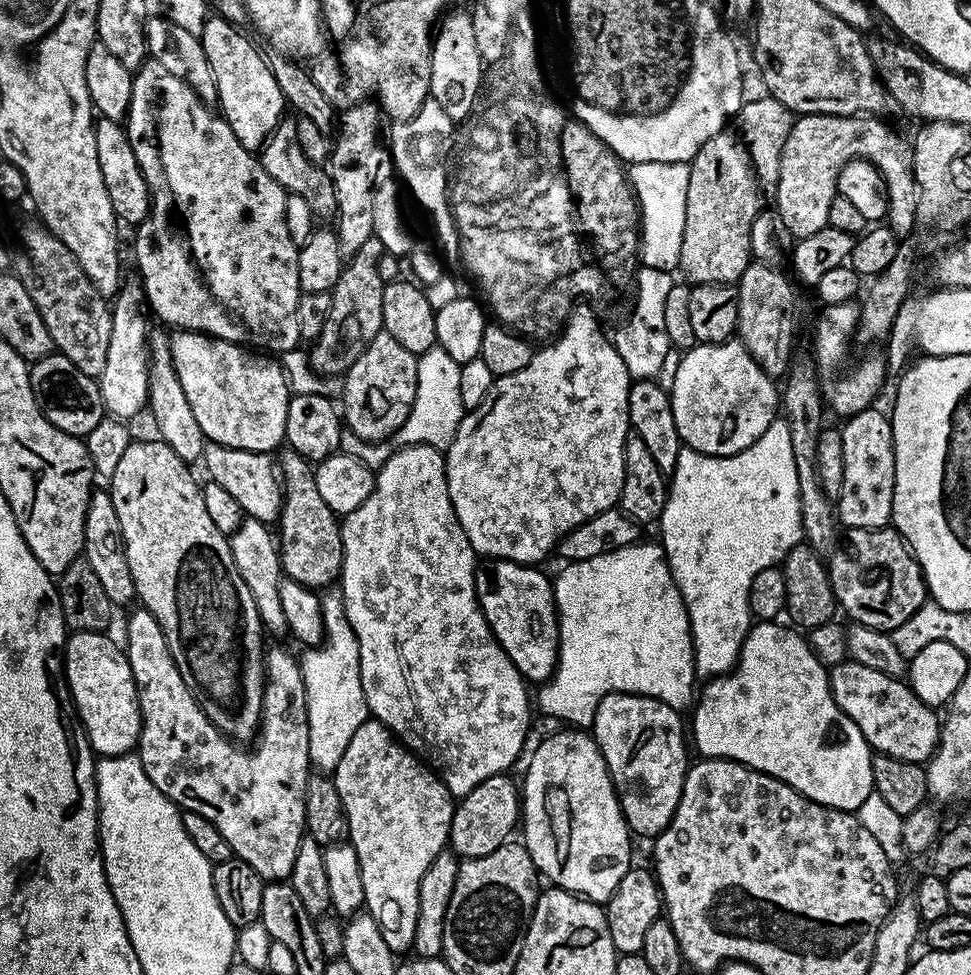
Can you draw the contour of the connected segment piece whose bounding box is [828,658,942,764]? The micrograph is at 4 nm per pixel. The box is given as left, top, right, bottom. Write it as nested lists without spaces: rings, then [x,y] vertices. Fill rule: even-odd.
[[[851,658],[845,659],[845,661],[845,664],[838,665],[836,669],[833,667],[829,671],[828,685],[834,702],[838,702],[838,706],[847,714],[850,722],[854,722],[854,726],[858,726],[858,730],[862,730],[868,747],[872,749],[873,753],[892,756],[896,760],[905,760],[915,764],[924,764],[931,760],[940,741],[942,720],[939,715],[936,717],[937,709],[920,701],[903,679],[878,674],[878,670],[870,670],[870,666],[862,666],[857,660]]]

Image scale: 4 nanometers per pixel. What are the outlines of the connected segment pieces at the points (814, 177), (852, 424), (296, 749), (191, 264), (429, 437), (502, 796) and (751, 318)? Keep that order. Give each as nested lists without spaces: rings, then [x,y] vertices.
[[[797,115],[792,121],[792,129],[786,138],[786,146],[782,146],[782,162],[778,166],[778,186],[774,197],[774,210],[786,222],[786,230],[790,230],[793,238],[818,234],[818,230],[828,227],[830,218],[830,202],[836,197],[838,174],[851,160],[869,160],[884,176],[884,184],[888,187],[888,210],[890,226],[897,236],[904,238],[911,228],[917,227],[916,211],[918,210],[919,187],[915,182],[912,147],[909,137],[899,136],[891,128],[887,119],[879,116],[813,116]]]
[[[873,406],[843,421],[842,490],[834,507],[839,523],[850,528],[886,528],[892,519],[894,506],[894,442],[892,422]]]
[[[143,606],[137,607],[137,612],[132,612],[128,616],[128,625],[124,628],[124,640],[122,647],[124,653],[128,655],[130,662],[130,670],[134,674],[134,682],[136,683],[136,693],[138,694],[138,702],[140,703],[140,742],[138,745],[138,755],[142,766],[146,770],[146,774],[150,778],[150,782],[154,782],[154,786],[158,786],[158,790],[162,790],[162,794],[166,794],[166,798],[170,798],[176,803],[177,808],[184,812],[193,812],[194,814],[202,814],[202,818],[210,818],[210,822],[214,822],[214,826],[218,826],[222,838],[226,838],[226,842],[230,842],[233,857],[242,862],[246,862],[250,866],[254,866],[254,870],[265,882],[269,881],[287,881],[291,877],[294,870],[294,858],[298,858],[298,846],[300,839],[306,835],[304,826],[304,803],[306,802],[306,782],[310,775],[310,726],[308,725],[308,703],[306,702],[306,690],[304,689],[304,675],[300,673],[300,661],[294,655],[291,656],[284,648],[269,647],[264,654],[264,715],[260,717],[260,730],[258,739],[255,741],[256,748],[252,748],[247,752],[247,747],[237,746],[223,732],[219,732],[210,722],[210,718],[206,718],[206,714],[198,706],[198,702],[194,698],[192,691],[186,686],[186,682],[182,682],[182,674],[178,674],[178,666],[174,662],[174,658],[168,649],[168,643],[164,637],[162,626],[154,618],[154,614],[150,614]]]
[[[151,58],[137,68],[132,77],[132,93],[126,127],[128,141],[134,150],[134,158],[144,175],[144,181],[150,193],[150,211],[148,217],[135,225],[136,245],[132,252],[136,255],[138,279],[144,285],[144,299],[151,315],[156,316],[164,325],[172,330],[186,332],[204,332],[208,336],[217,336],[220,340],[228,340],[232,344],[247,346],[252,350],[263,350],[268,354],[281,354],[295,349],[301,343],[298,334],[298,314],[296,307],[301,298],[300,283],[298,282],[298,245],[290,238],[290,230],[286,230],[285,191],[266,174],[259,159],[253,153],[246,151],[242,142],[234,138],[234,130],[224,120],[223,115],[217,114],[209,105],[198,98],[194,89],[181,76],[175,76],[170,70],[165,70],[158,61]]]
[[[438,346],[419,353],[416,362],[414,406],[406,422],[402,422],[395,434],[394,440],[397,445],[425,444],[441,450],[447,450],[452,445],[460,419],[466,411],[459,390],[460,367],[461,364],[454,362],[454,358],[450,358],[450,354],[446,354],[446,350]]]
[[[501,774],[486,778],[486,782],[478,782],[470,794],[459,797],[452,810],[448,844],[457,857],[464,860],[482,858],[486,854],[494,854],[498,846],[509,843],[512,831],[517,831],[518,821],[522,816],[522,792],[511,780],[511,775]]]
[[[753,262],[735,285],[738,294],[738,339],[746,346],[754,362],[758,362],[765,374],[773,378],[787,373],[794,359],[792,343],[796,340],[796,320],[792,317],[792,311],[796,308],[796,292],[792,289],[793,281],[780,271],[779,267],[771,264]]]

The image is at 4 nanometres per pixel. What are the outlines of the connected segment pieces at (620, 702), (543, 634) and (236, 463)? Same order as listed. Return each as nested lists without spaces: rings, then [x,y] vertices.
[[[611,692],[598,702],[590,735],[600,748],[608,773],[612,776],[624,820],[637,837],[659,836],[678,810],[684,776],[690,767],[686,724],[680,721],[680,716],[677,709],[666,706],[660,700],[629,692]]]
[[[488,560],[476,569],[476,598],[492,636],[528,682],[548,680],[559,659],[560,622],[554,584],[540,570],[512,560]]]
[[[205,443],[202,464],[208,467],[211,483],[223,486],[232,495],[234,502],[242,506],[245,517],[272,522],[279,517],[282,503],[282,488],[278,483],[274,464],[262,452],[227,448],[221,444]]]

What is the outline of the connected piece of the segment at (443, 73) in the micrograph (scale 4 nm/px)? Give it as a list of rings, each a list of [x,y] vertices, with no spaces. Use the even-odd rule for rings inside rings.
[[[471,11],[450,12],[439,21],[438,29],[434,34],[430,96],[438,102],[438,106],[442,106],[442,110],[446,110],[446,114],[453,122],[460,122],[476,108],[476,99],[480,96],[480,83],[484,80],[486,65],[478,54]]]

